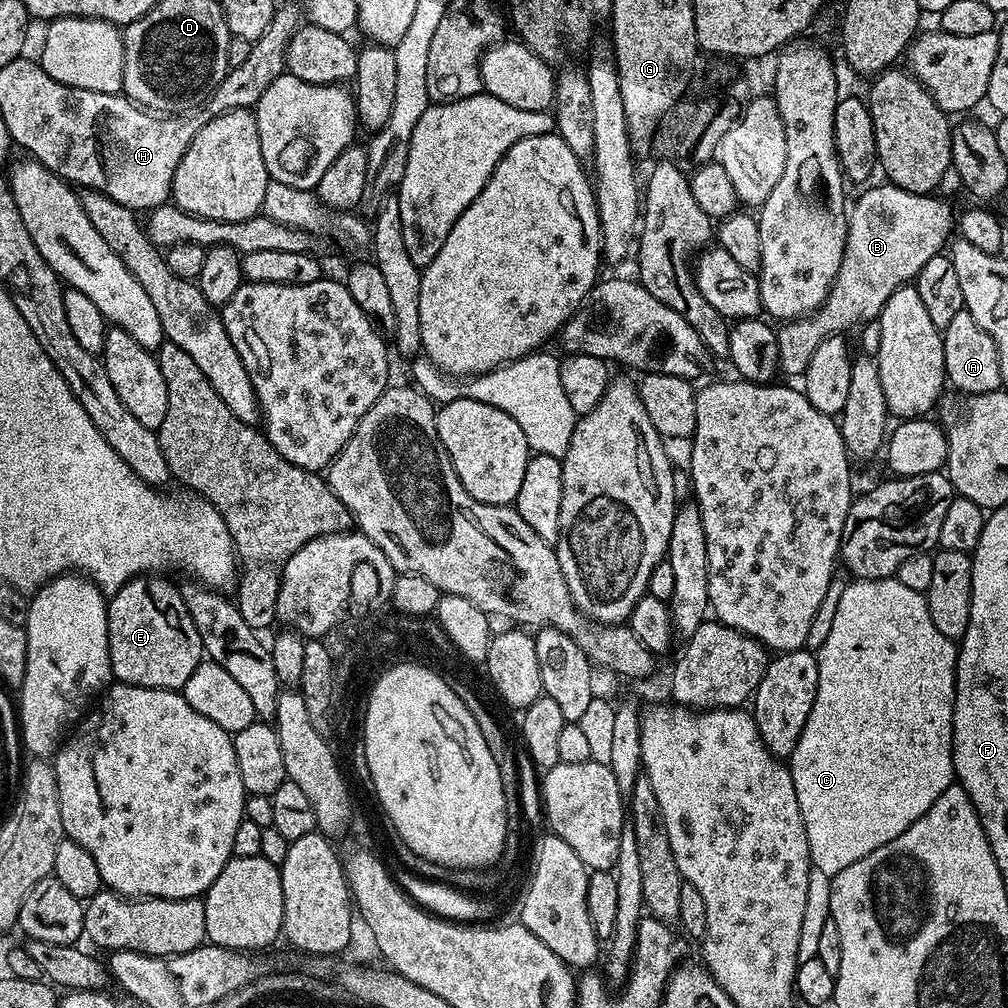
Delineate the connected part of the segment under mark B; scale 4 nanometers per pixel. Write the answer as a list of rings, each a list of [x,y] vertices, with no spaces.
[[[883,183],[877,188],[866,189],[857,198],[856,205],[853,208],[851,205],[847,213],[848,233],[842,262],[838,266],[838,274],[834,278],[832,287],[828,289],[828,297],[823,304],[807,316],[801,316],[799,320],[789,320],[779,325],[776,341],[780,369],[784,374],[796,377],[803,375],[814,350],[818,350],[818,346],[828,336],[844,334],[847,333],[847,328],[855,329],[869,321],[875,321],[886,306],[890,294],[894,294],[894,290],[911,285],[922,270],[922,266],[926,266],[930,258],[941,255],[945,251],[953,235],[951,232],[954,232],[954,212],[952,216],[951,206],[946,201],[939,200],[939,195],[907,192],[894,183]]]

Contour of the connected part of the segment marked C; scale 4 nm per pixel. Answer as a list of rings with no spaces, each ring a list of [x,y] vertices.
[[[895,578],[886,580],[851,581],[840,592],[836,600],[836,609],[832,612],[832,621],[828,624],[828,633],[824,636],[820,648],[816,652],[818,662],[818,690],[814,694],[814,706],[810,706],[810,714],[806,718],[806,726],[802,726],[802,734],[794,746],[790,757],[790,771],[794,778],[794,794],[798,794],[798,810],[802,810],[802,826],[806,826],[806,842],[810,846],[810,858],[813,868],[822,870],[830,877],[837,876],[846,866],[858,862],[858,858],[866,858],[878,846],[886,846],[886,842],[898,838],[934,802],[938,802],[938,794],[949,788],[954,782],[952,766],[952,723],[954,722],[954,706],[956,705],[956,658],[957,645],[946,634],[938,631],[938,626],[930,618],[927,595],[918,590],[909,590]]]

